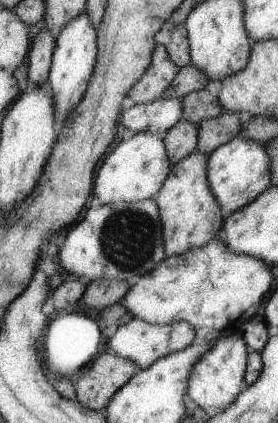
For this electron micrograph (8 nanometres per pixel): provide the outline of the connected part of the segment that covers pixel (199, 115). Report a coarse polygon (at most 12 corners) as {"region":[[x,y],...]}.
{"region":[[206,90],[182,99],[182,121],[199,126],[224,107]]}

